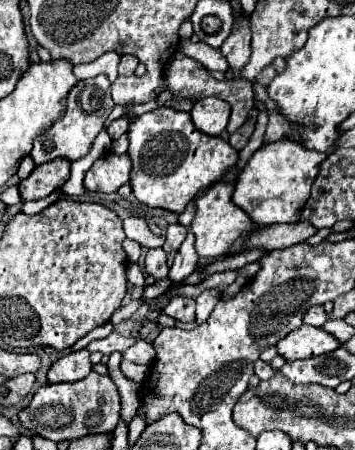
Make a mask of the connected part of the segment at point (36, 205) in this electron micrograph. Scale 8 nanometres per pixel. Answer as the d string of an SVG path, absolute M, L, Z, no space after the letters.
M56 190L53 193L51 193L49 196L38 200L38 201L27 201L23 204L23 207L21 209L22 212L24 212L27 215L34 215L39 212L41 212L45 207L51 205L55 201L58 200L58 197L61 194L61 190Z

